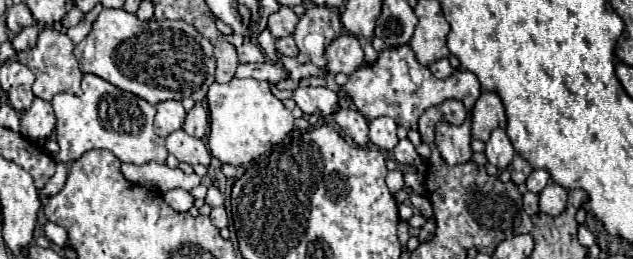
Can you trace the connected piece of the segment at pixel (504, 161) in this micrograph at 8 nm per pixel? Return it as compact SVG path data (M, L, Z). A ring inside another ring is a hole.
M496 128L488 142L486 142L486 156L488 156L488 162L494 164L498 170L506 170L514 158L514 148L506 136L506 130L502 128Z

